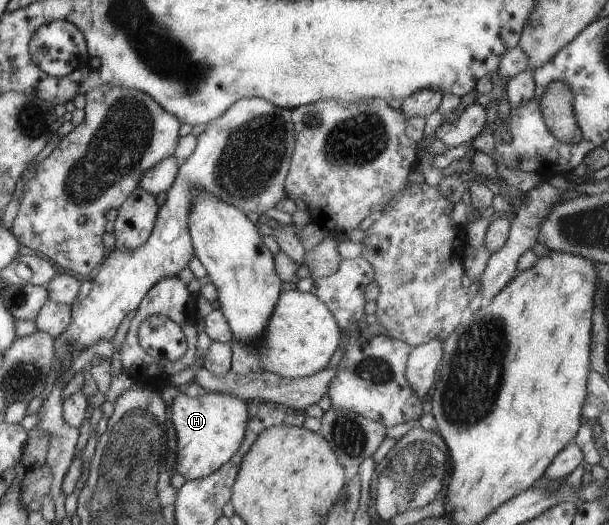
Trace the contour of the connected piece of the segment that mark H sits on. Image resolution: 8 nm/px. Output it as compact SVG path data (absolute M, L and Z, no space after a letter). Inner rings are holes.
M206 391L202 396L190 398L181 392L174 398L170 418L176 430L177 472L191 480L210 475L238 451L245 436L249 409L246 401L232 395Z

